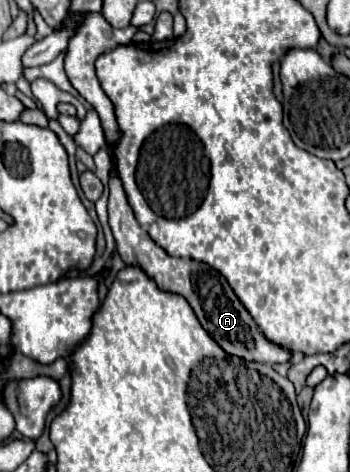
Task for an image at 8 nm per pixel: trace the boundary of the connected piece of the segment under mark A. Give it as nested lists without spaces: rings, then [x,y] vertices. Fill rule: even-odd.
[[[112,166],[110,170],[110,200],[108,200],[108,214],[110,214],[110,228],[114,232],[114,240],[116,240],[116,250],[122,256],[122,260],[126,264],[138,264],[148,276],[152,276],[158,286],[162,290],[170,290],[176,294],[182,294],[190,306],[194,308],[200,324],[204,326],[204,330],[232,356],[244,358],[248,362],[266,362],[266,364],[276,364],[276,362],[288,362],[290,352],[278,344],[272,344],[270,340],[264,338],[264,334],[258,330],[256,322],[252,320],[252,316],[248,314],[248,310],[240,304],[240,300],[236,298],[236,294],[232,292],[232,288],[228,286],[226,278],[210,268],[204,262],[198,260],[190,260],[190,258],[172,258],[166,254],[164,248],[160,248],[144,228],[140,228],[132,206],[126,198],[122,180],[116,172],[116,168]]]

